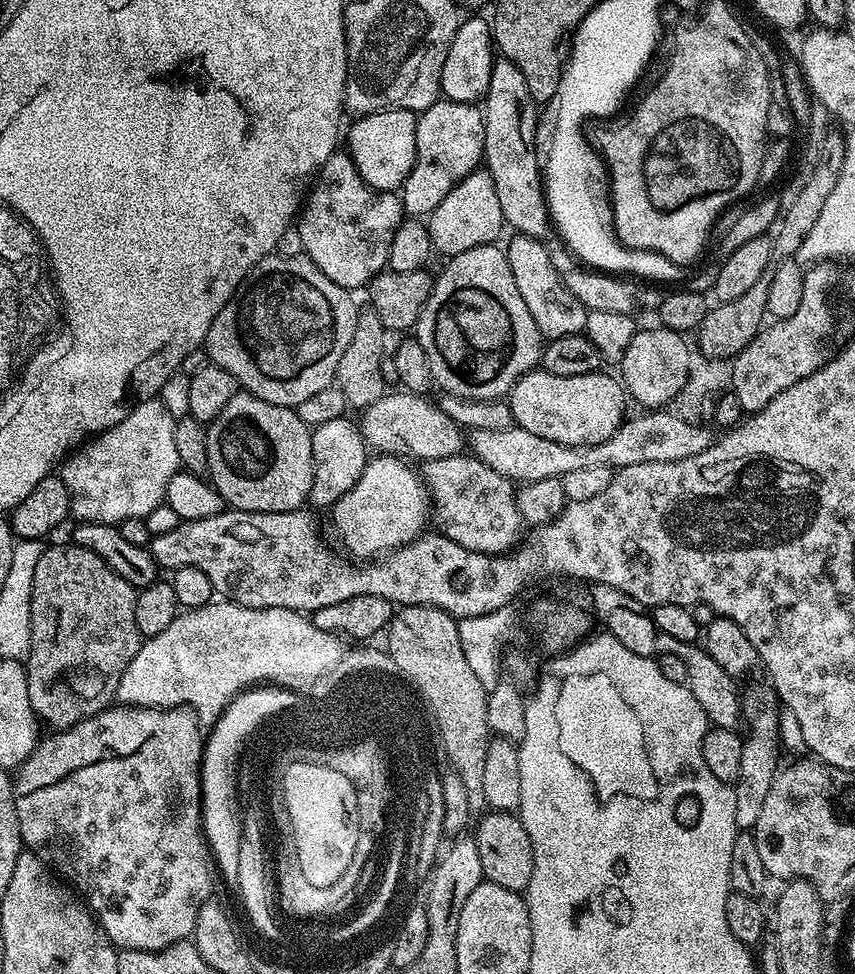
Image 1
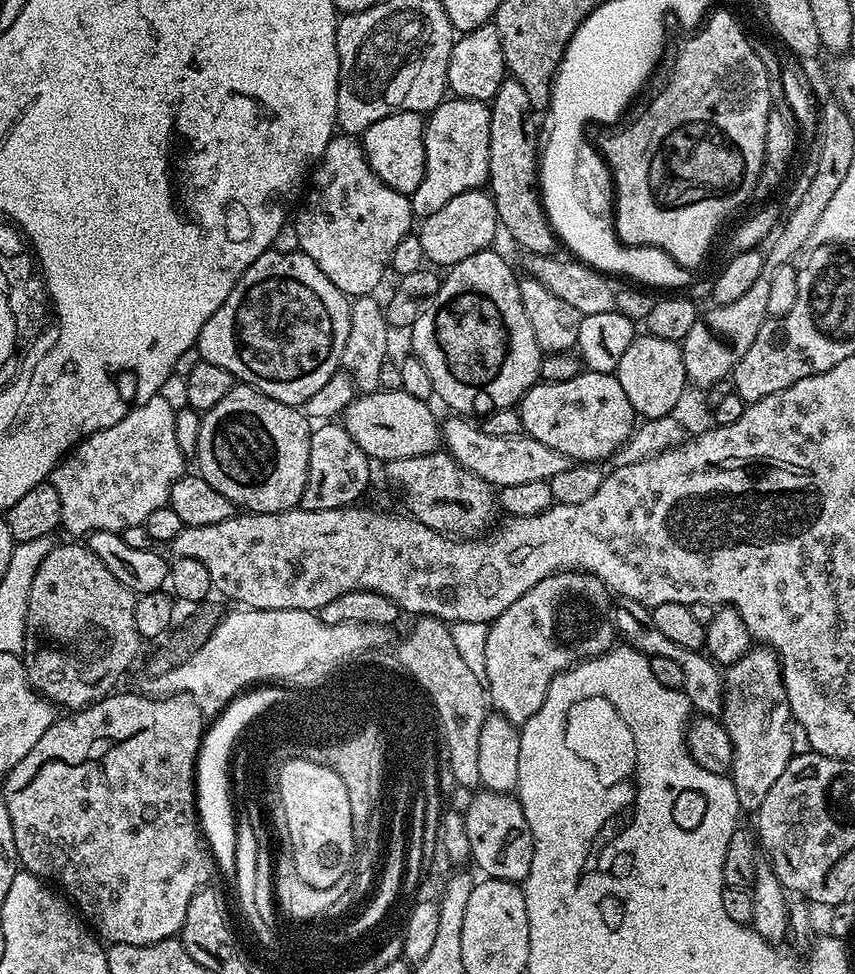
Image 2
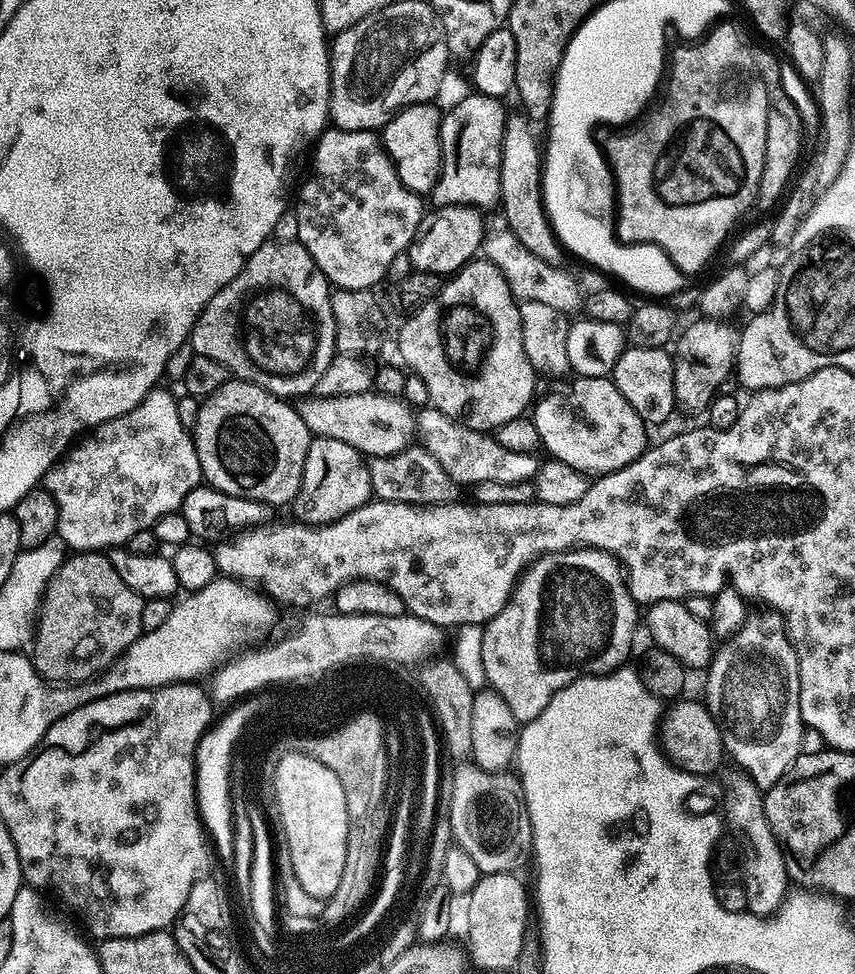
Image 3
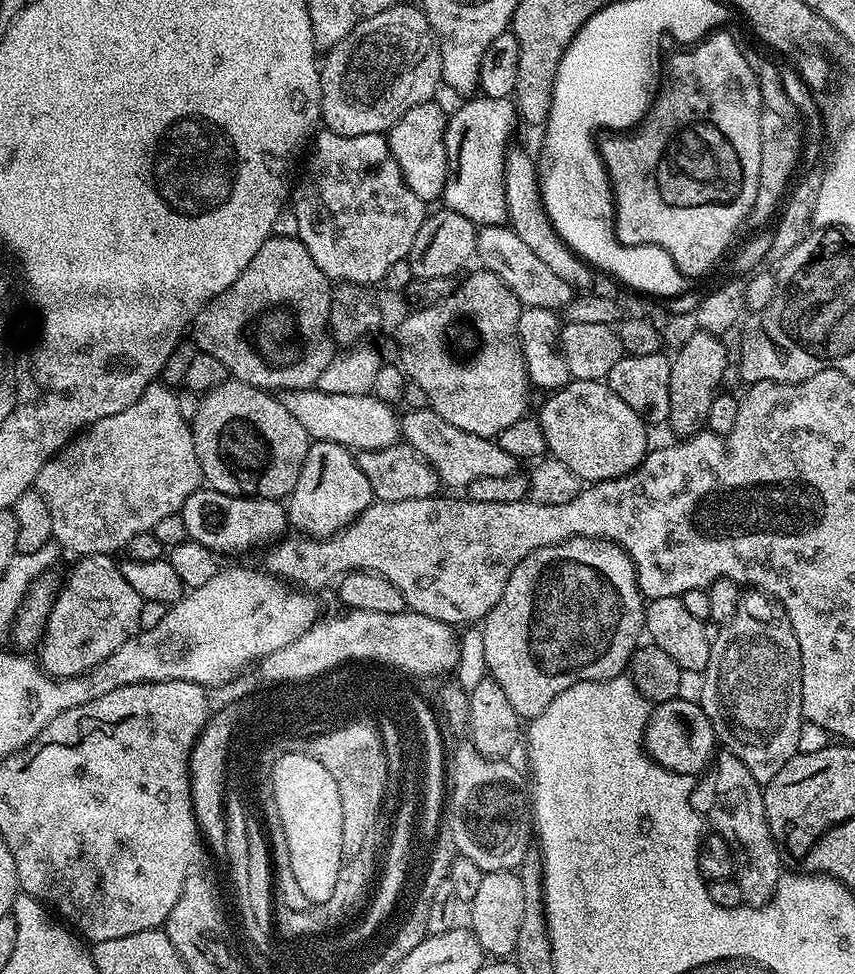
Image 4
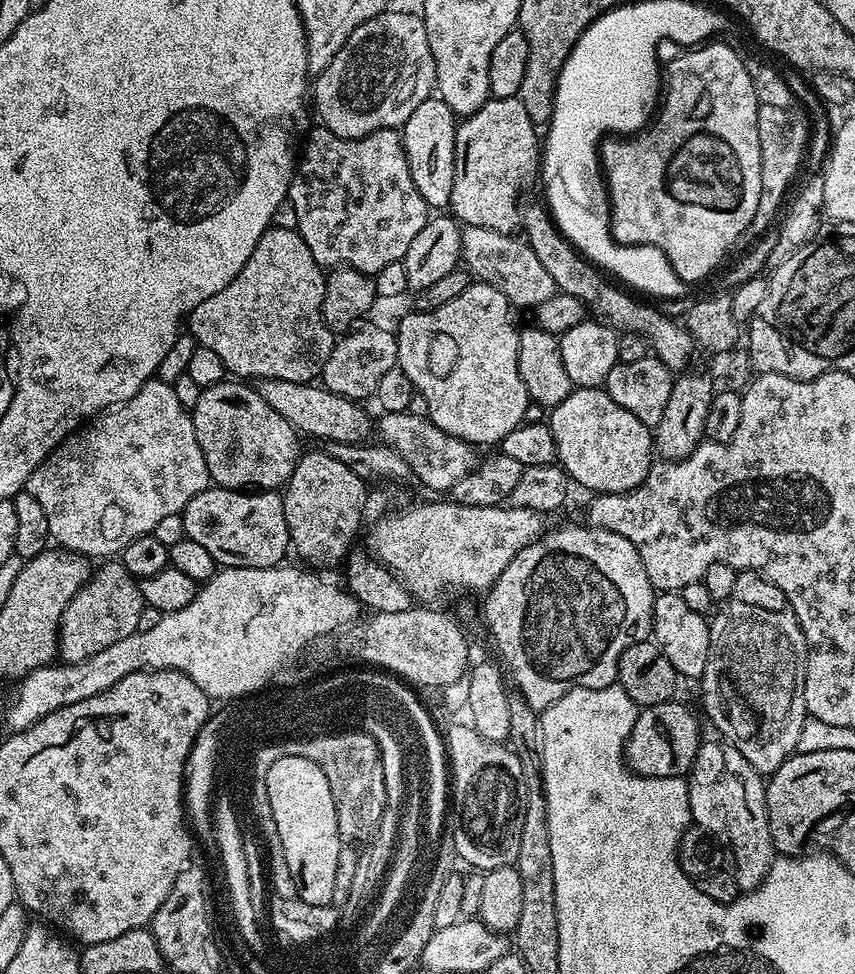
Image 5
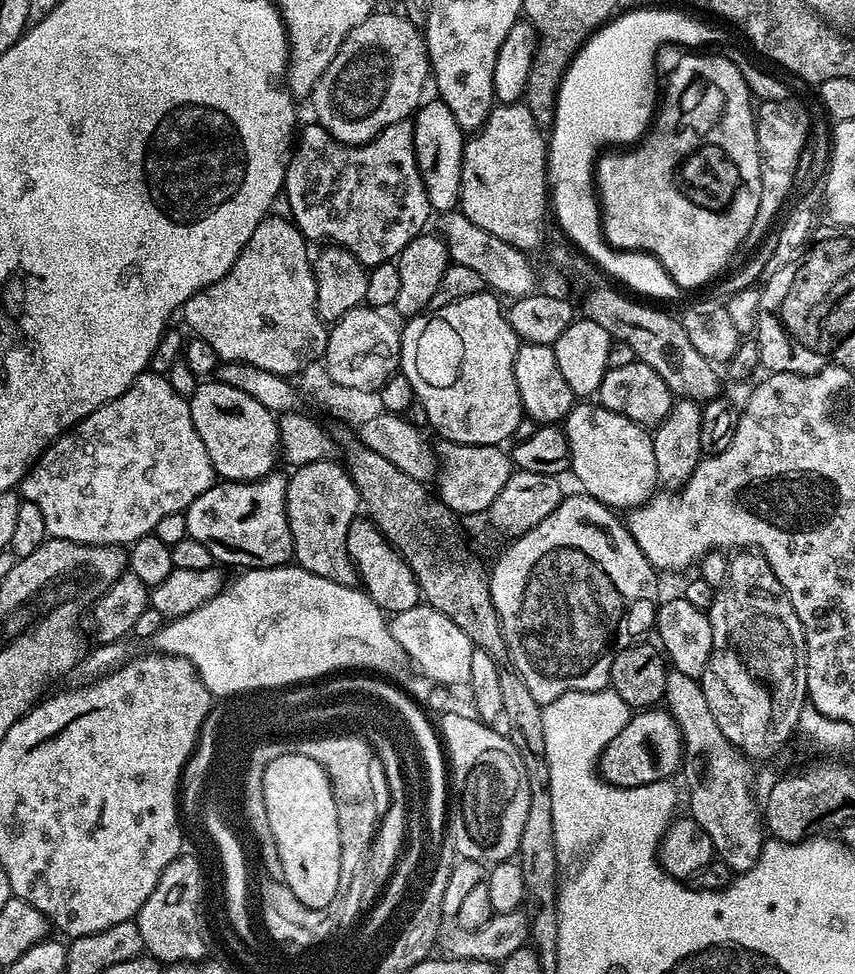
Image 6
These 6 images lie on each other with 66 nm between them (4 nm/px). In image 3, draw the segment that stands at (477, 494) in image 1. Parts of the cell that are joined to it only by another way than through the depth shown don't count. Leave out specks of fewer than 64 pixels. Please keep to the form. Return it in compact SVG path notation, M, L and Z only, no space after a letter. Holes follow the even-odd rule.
M409 446L398 454L390 454L389 456L373 456L368 460L368 469L370 470L372 495L375 499L417 506L450 504L457 499L458 485L456 481L450 478L450 474L446 474L446 470L438 462L438 458L434 458L434 454L430 454L428 449L423 446Z

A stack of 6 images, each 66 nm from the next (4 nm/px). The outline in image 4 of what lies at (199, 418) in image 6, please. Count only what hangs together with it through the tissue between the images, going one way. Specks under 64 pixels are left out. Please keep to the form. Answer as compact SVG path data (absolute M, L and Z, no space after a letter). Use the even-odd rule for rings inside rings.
M229 378L222 386L201 395L190 427L200 463L200 475L211 491L283 501L294 490L294 482L298 482L298 474L302 474L302 462L306 462L310 437L306 430L302 430L298 418L293 418L290 410L286 410L286 406L282 406L280 399L271 391Z

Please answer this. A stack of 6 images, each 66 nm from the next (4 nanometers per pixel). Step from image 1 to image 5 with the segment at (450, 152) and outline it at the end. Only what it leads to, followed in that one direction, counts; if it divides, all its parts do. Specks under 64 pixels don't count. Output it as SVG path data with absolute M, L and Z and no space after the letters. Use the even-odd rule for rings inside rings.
M511 96L510 98L490 98L484 103L477 112L463 117L457 123L456 137L454 138L454 190L450 192L450 202L448 208L451 215L455 217L461 225L464 226L482 226L490 230L498 230L499 232L515 233L520 228L520 209L521 205L516 204L516 199L520 196L520 187L531 178L537 175L538 169L542 164L542 140L536 137L538 132L537 125L530 122L530 114L526 114L526 106L522 106L519 96Z

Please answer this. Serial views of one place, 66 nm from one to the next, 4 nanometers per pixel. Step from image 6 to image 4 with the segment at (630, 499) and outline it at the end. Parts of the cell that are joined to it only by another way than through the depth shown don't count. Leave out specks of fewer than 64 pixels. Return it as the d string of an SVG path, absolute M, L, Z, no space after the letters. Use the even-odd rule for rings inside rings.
M572 380L549 396L552 397L538 413L548 452L566 462L581 481L613 480L640 467L650 451L649 429L644 419L614 394L609 384L603 380Z

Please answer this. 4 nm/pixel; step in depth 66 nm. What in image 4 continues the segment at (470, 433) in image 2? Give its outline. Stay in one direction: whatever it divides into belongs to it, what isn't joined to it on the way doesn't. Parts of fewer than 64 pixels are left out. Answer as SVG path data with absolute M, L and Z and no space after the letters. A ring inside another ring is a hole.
M413 408L400 416L400 435L403 443L409 444L438 474L441 485L445 489L467 489L470 482L478 478L502 478L513 475L517 471L518 462L495 439L478 434L466 434L466 430L458 430L458 426L450 426L446 418L442 418L431 408Z

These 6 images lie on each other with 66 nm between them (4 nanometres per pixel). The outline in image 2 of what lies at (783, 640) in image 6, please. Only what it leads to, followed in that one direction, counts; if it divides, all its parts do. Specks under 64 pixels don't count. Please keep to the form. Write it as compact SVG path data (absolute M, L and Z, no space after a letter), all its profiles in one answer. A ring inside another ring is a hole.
M768 646L751 647L724 672L720 721L730 736L733 758L730 779L741 811L754 814L794 755L791 712L786 698L780 659Z

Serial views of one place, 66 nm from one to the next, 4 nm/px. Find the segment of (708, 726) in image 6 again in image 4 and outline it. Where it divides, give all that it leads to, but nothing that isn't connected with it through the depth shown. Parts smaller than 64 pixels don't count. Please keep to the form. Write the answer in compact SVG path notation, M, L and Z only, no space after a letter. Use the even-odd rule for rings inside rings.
M727 750L715 757L710 768L712 788L716 791L716 805L712 808L710 824L727 844L732 845L735 868L734 879L742 886L744 904L750 908L761 908L768 904L777 893L782 874L782 854L776 840L770 834L769 823L766 822L764 794L750 770L735 754Z

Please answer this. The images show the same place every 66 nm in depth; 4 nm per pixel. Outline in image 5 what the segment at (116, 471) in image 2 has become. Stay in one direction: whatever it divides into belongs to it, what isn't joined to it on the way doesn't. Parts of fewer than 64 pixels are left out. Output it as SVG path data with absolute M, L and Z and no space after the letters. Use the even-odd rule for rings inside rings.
M153 378L134 398L101 412L83 431L67 436L30 474L26 491L38 498L46 514L48 535L61 549L89 558L112 558L134 538L152 534L162 518L183 513L190 498L209 487L206 458L202 458L194 434L191 411L178 402L171 384Z

